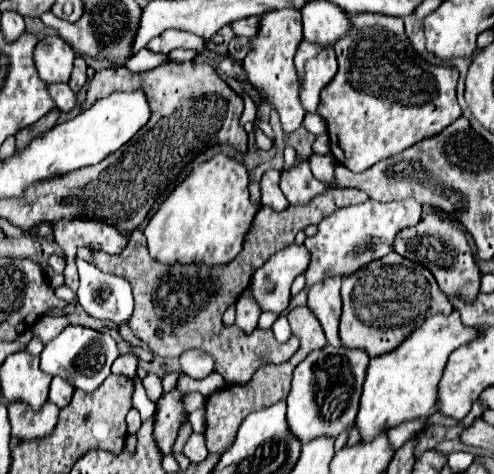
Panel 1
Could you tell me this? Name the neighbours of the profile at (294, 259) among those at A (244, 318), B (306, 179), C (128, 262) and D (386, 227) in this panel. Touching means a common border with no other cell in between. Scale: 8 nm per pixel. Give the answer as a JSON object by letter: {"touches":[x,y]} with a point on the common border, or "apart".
{"A":{"touches":[255,300]},"B":"apart","C":{"touches":[266,261]},"D":{"touches":[310,255]}}

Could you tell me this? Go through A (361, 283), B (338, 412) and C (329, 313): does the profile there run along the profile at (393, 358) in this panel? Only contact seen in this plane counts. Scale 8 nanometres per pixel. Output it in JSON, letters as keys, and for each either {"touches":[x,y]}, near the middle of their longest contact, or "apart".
{"A":{"touches":[404,341]},"B":{"touches":[362,391]},"C":"apart"}

